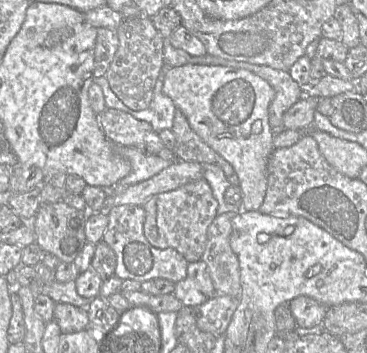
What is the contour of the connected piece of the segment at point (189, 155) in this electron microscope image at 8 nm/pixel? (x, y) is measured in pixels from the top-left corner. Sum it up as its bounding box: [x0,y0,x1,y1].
[171,108,239,185]

